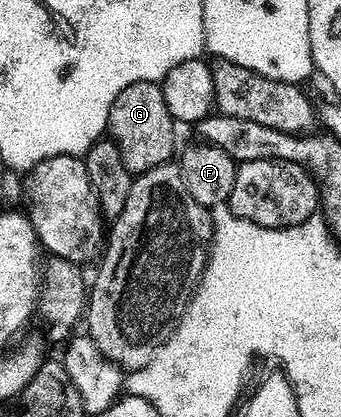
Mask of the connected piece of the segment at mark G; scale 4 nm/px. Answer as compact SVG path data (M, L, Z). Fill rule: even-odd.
M154 81L130 83L126 91L118 91L114 103L106 109L106 129L118 151L122 151L122 163L126 163L134 175L150 171L150 167L169 164L177 152L178 125L166 107L163 88Z

